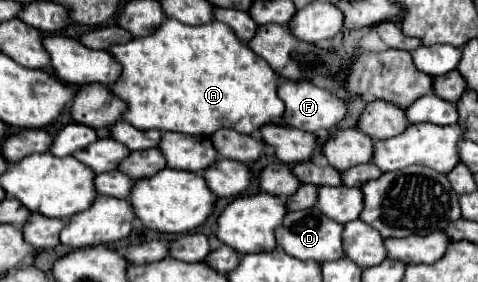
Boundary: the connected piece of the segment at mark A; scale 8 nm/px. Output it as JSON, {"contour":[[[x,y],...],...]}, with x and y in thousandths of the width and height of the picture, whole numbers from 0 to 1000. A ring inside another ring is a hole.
{"contour":[[[343,67],[335,96],[305,124],[280,131],[259,160],[230,160],[226,188],[255,230],[255,266],[226,316],[264,358],[268,387],[255,422],[285,457],[372,465],[389,479],[444,479],[448,465],[477,450],[498,472],[536,472],[569,415],[590,415],[594,358],[577,337],[582,273],[552,209],[536,202],[515,152],[506,152],[477,89],[444,74],[431,89],[385,89],[368,67]]]}

